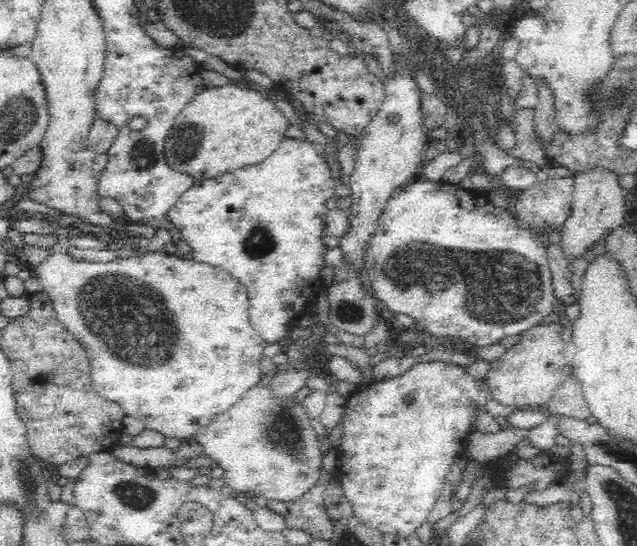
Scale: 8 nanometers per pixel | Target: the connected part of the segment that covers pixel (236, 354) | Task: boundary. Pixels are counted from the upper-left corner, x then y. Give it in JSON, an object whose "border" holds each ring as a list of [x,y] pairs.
{"border":[[[171,247],[162,252],[146,252],[146,254],[128,258],[119,257],[106,262],[77,261],[70,254],[54,251],[48,260],[36,268],[33,275],[40,282],[43,292],[52,300],[59,322],[66,331],[80,340],[82,348],[86,348],[92,364],[94,390],[98,390],[98,394],[105,399],[118,404],[125,415],[141,420],[146,428],[160,432],[164,438],[178,438],[187,444],[198,430],[212,424],[214,416],[234,406],[252,386],[257,386],[260,381],[260,360],[267,344],[249,323],[249,295],[246,287],[240,284],[238,278],[234,278],[232,274],[220,268],[214,268],[208,263],[196,262],[194,259],[178,258]]]}

